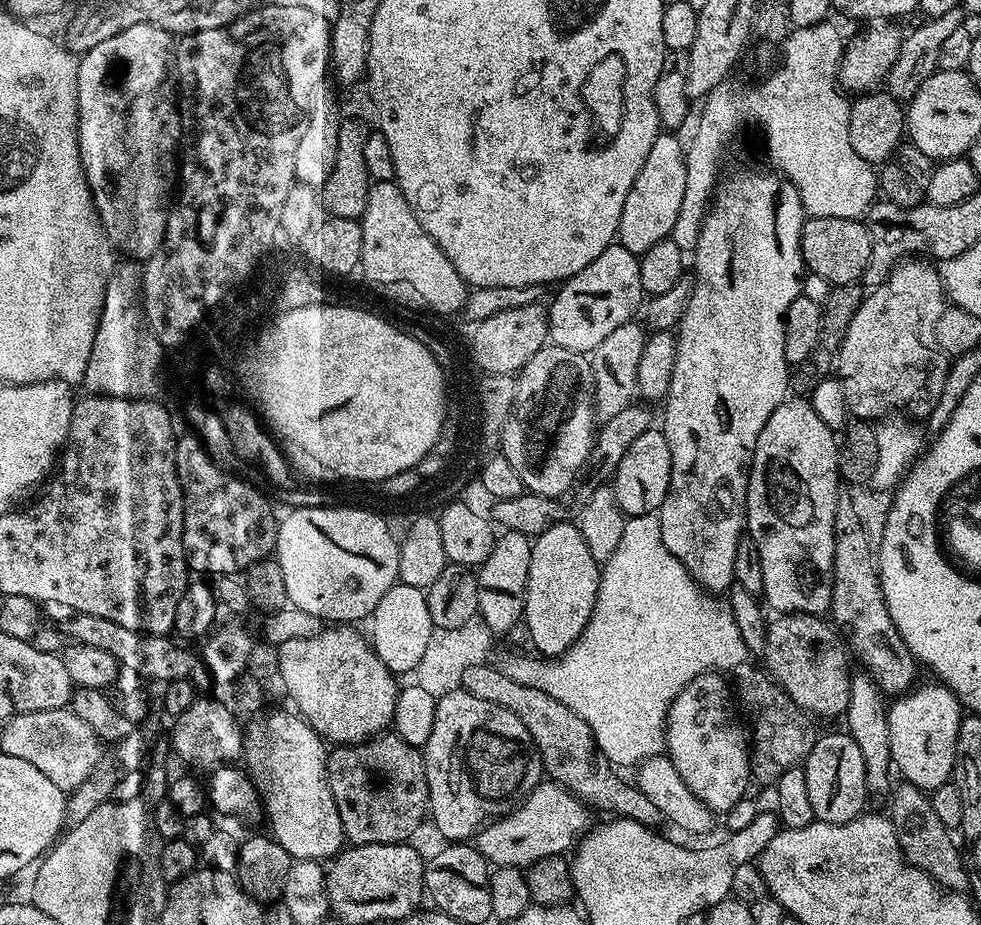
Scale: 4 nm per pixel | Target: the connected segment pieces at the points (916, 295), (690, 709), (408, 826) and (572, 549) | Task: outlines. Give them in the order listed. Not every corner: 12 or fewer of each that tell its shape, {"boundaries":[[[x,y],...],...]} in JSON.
{"boundaries":[[[908,258],[838,349],[857,421],[927,418],[949,361],[930,343],[939,271]],[[704,672],[668,711],[666,755],[713,813],[747,795],[750,740]],[[395,734],[328,752],[349,845],[426,820],[421,749]],[[583,531],[532,540],[522,624],[544,658],[590,622],[601,565]]]}

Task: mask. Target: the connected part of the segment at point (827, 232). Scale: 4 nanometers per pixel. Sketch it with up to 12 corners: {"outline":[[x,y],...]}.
{"outline":[[808,216],[805,269],[829,286],[854,284],[872,262],[860,220]]}

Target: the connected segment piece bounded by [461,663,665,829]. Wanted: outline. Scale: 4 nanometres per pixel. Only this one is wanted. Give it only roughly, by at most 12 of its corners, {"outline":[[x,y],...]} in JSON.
{"outline":[[487,663],[461,687],[519,718],[545,775],[594,810],[657,829],[662,810],[617,771],[590,726]]}

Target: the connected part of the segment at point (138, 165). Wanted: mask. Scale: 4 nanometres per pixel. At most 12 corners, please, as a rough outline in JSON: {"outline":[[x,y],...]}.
{"outline":[[173,33],[79,57],[76,133],[100,224],[147,261],[182,129]]}

